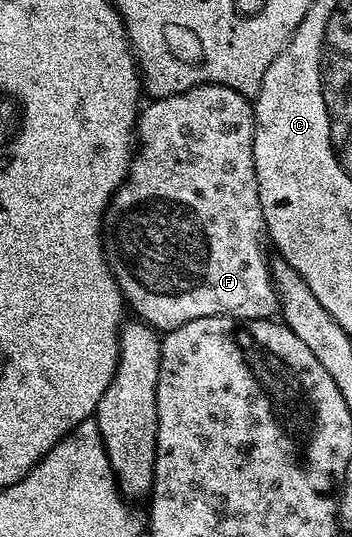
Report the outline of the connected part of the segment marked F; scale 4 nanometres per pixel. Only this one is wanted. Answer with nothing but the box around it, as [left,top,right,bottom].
[103,82,279,332]

